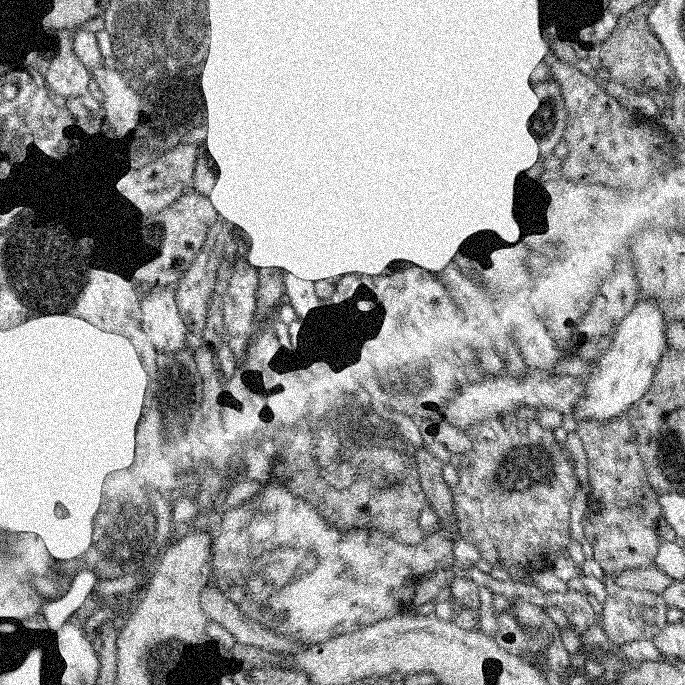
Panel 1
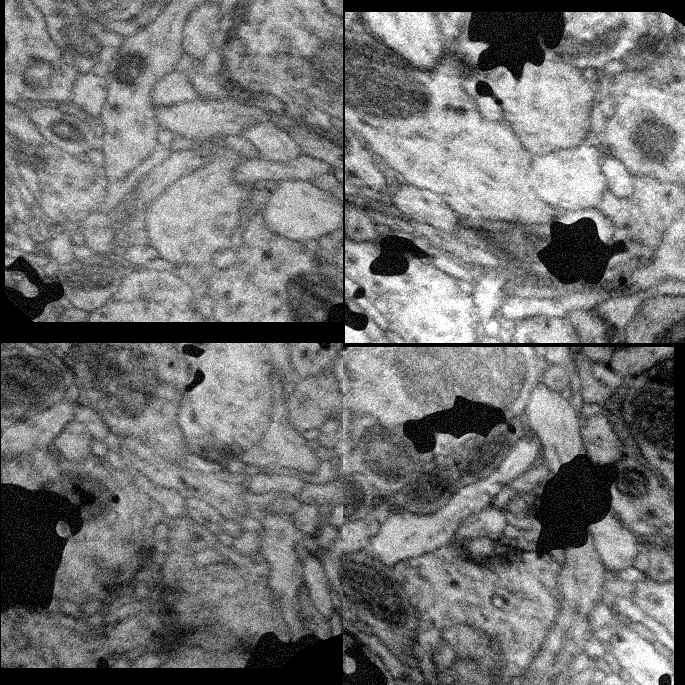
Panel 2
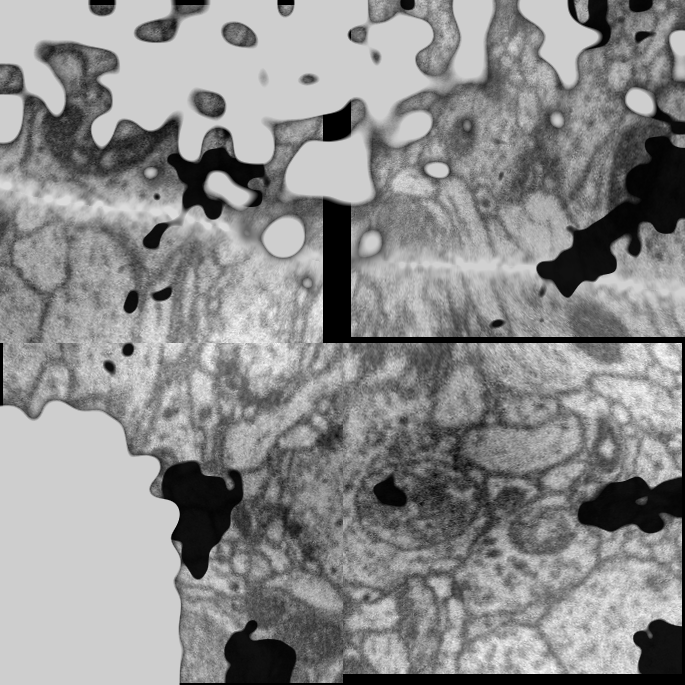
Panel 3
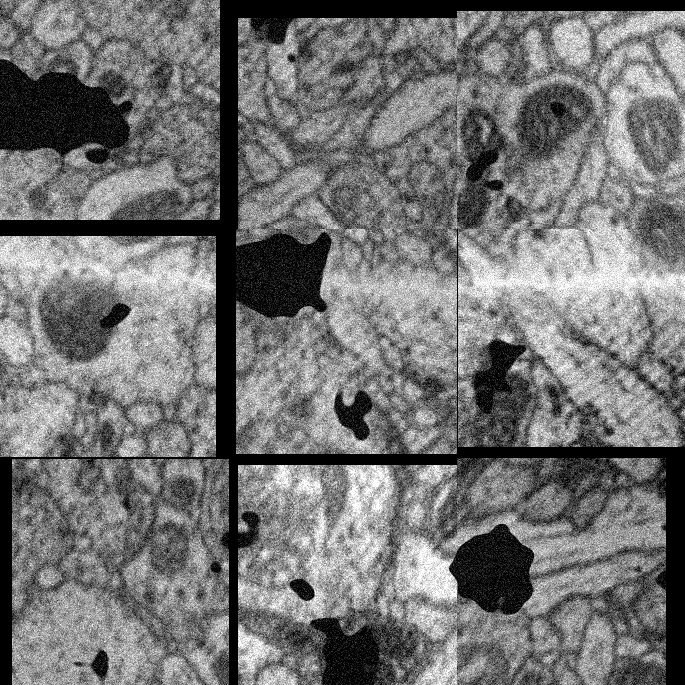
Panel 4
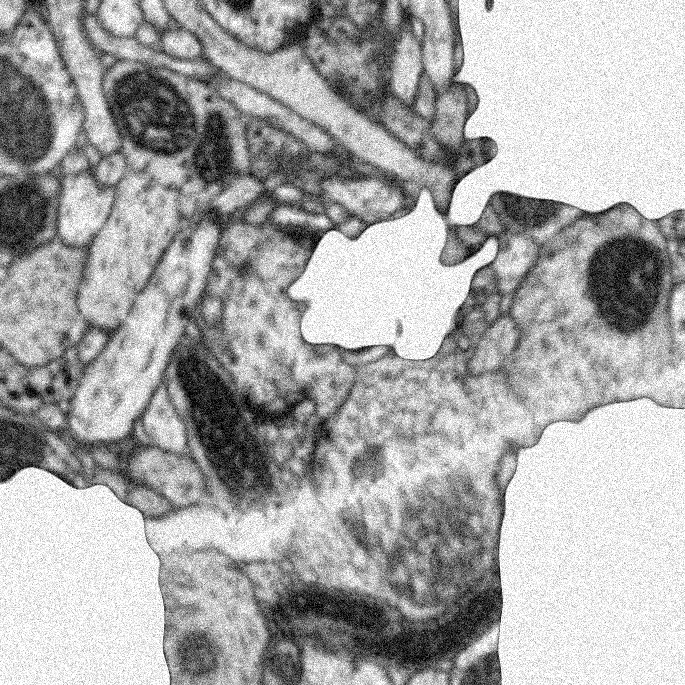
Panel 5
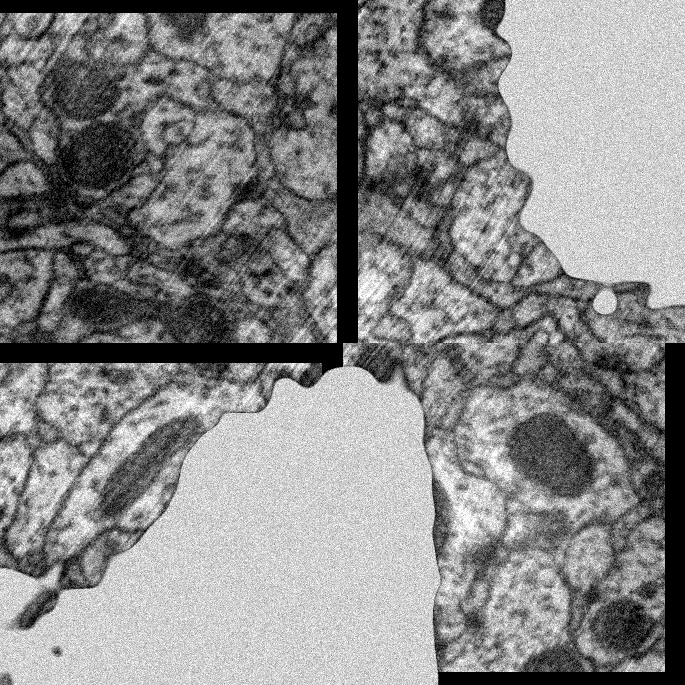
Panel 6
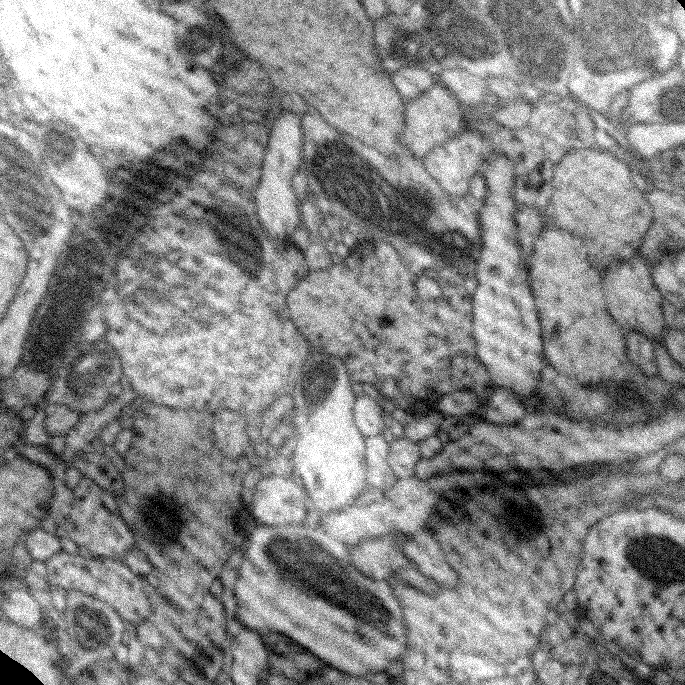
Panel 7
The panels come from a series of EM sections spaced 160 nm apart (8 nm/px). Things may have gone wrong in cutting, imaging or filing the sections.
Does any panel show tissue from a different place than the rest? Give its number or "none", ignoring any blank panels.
6

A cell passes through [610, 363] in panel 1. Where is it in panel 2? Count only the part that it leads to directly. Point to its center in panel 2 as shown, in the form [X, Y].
[299, 209]

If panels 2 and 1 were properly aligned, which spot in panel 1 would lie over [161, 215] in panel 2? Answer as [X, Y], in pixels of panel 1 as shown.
[658, 250]

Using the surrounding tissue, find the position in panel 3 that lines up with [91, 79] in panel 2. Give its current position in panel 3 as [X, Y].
[529, 490]

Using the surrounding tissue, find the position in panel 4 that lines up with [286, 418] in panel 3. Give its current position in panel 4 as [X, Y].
[414, 396]

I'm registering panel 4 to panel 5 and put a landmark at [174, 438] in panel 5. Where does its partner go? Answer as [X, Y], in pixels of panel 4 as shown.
[551, 428]

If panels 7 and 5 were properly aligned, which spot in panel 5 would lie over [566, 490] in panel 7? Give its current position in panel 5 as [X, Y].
[271, 98]

